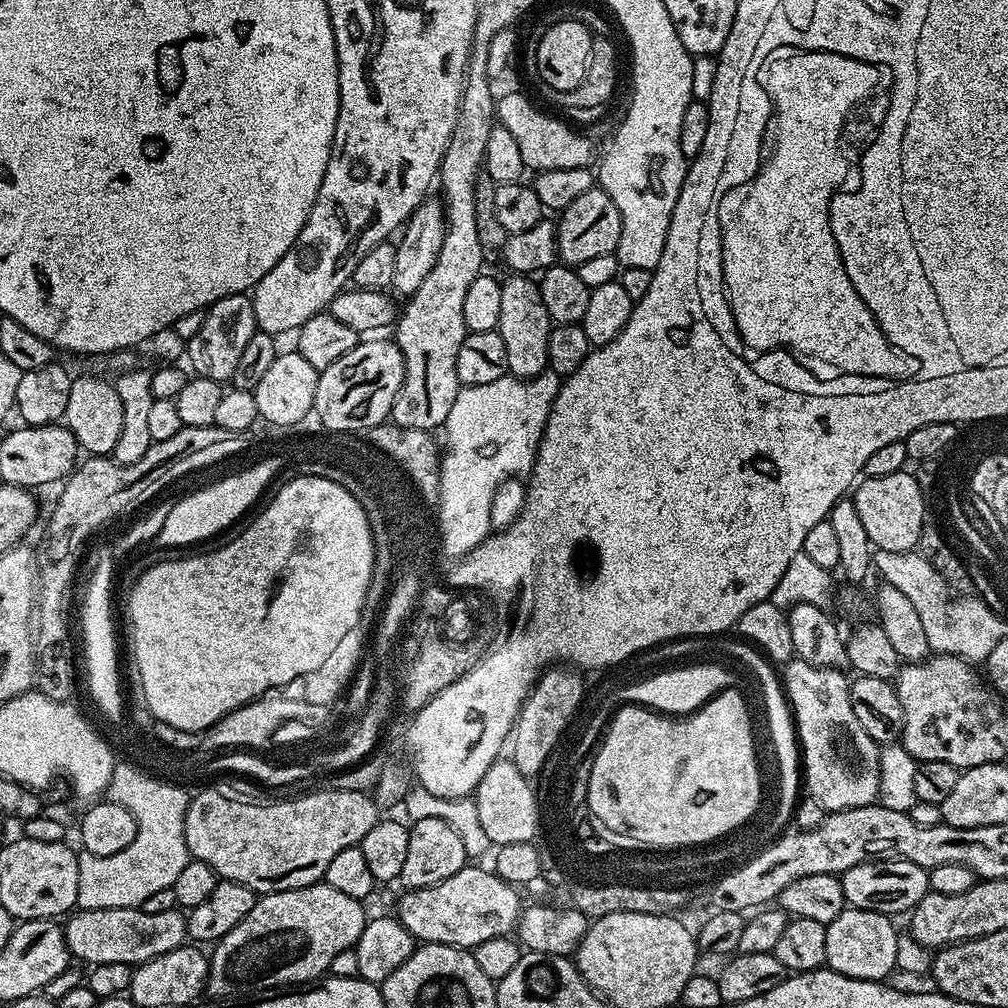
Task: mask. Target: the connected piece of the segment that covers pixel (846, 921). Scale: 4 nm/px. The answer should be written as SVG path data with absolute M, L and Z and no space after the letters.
M846 906L834 922L826 926L825 965L832 971L855 980L887 981L891 972L897 971L898 929L889 917L874 910Z

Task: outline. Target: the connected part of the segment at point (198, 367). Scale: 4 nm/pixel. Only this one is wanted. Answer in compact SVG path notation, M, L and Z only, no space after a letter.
M239 292L230 294L218 302L214 302L204 313L202 327L198 334L186 342L188 360L192 363L191 371L197 376L205 376L221 382L231 381L238 361L250 343L250 338L258 331L254 318L254 306L251 295Z

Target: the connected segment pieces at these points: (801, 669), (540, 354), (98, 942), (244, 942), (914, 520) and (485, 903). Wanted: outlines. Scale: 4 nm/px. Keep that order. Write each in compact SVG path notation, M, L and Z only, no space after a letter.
M793 658L783 665L784 676L782 672L782 687L787 695L787 701L791 707L791 713L795 721L795 730L798 733L798 744L802 749L802 780L806 785L808 783L807 795L811 799L817 800L821 809L825 813L844 811L852 807L864 807L867 804L875 804L878 800L878 745L875 740L870 738L870 734L866 734L866 730L862 730L862 722L858 722L858 717L854 714L854 706L850 706L850 687L849 677L844 677L845 673L838 668L819 668L813 664L807 664L804 660Z
M512 274L509 277L500 286L502 298L496 331L506 346L508 372L519 376L521 380L529 380L548 368L548 343L554 325L550 314L546 314L546 302L542 302L539 283L524 274Z
M143 907L138 908L80 908L73 911L63 921L64 937L68 943L69 953L80 960L85 960L85 965L105 964L106 962L122 962L139 966L148 960L158 958L175 948L185 947L188 940L188 922L183 911L171 908L162 910L162 914L146 914Z
M323 882L261 895L254 910L250 910L250 914L246 914L246 918L242 918L230 934L216 941L211 949L207 995L239 997L253 990L280 990L285 986L307 986L319 981L331 969L335 956L347 948L355 949L366 923L364 907L361 901L350 898L350 894L342 894Z
M908 470L861 479L855 485L850 498L858 510L858 518L873 549L911 552L919 545L920 535L926 526L924 492Z
M465 866L458 870L458 874L450 874L442 882L425 888L413 888L405 891L404 897L396 904L394 915L397 920L410 930L410 934L418 942L426 944L445 944L455 948L474 949L478 942L486 942L486 938L509 935L515 929L517 920L520 919L522 903L516 894L517 889L496 875L495 871L484 868Z

